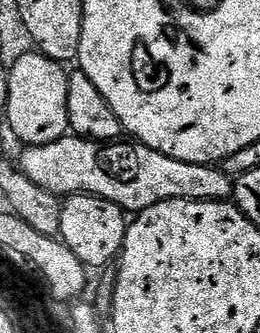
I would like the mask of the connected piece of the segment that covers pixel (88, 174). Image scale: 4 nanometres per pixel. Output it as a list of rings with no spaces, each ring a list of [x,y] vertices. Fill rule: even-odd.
[[[65,135],[54,143],[27,146],[23,152],[18,167],[47,193],[61,198],[73,193],[105,197],[132,215],[170,199],[228,201],[234,193],[233,178],[223,168],[179,161],[128,139],[90,141],[86,137]]]

